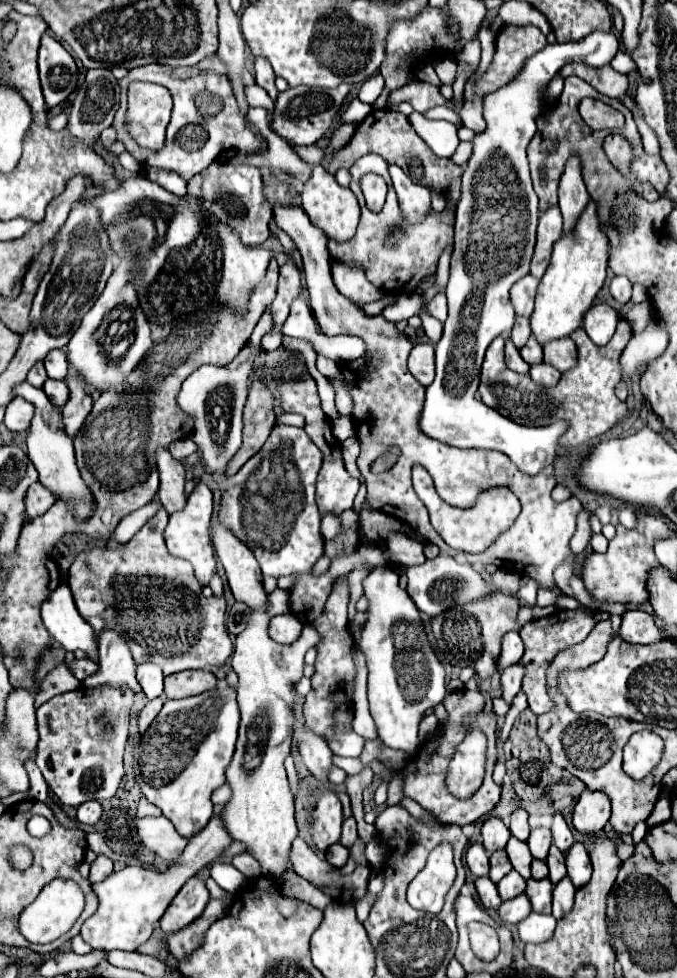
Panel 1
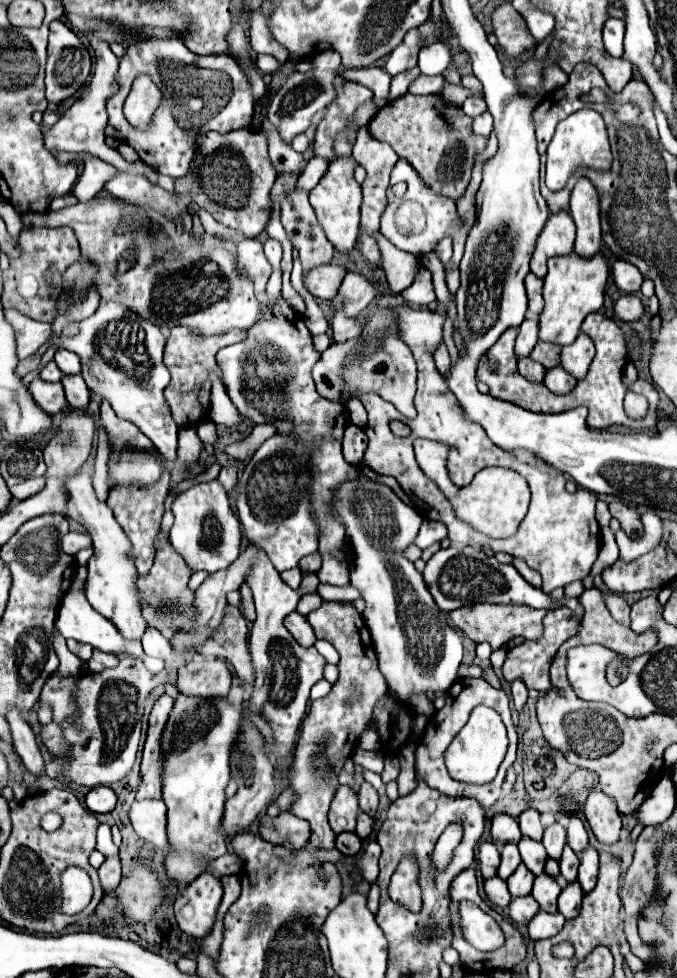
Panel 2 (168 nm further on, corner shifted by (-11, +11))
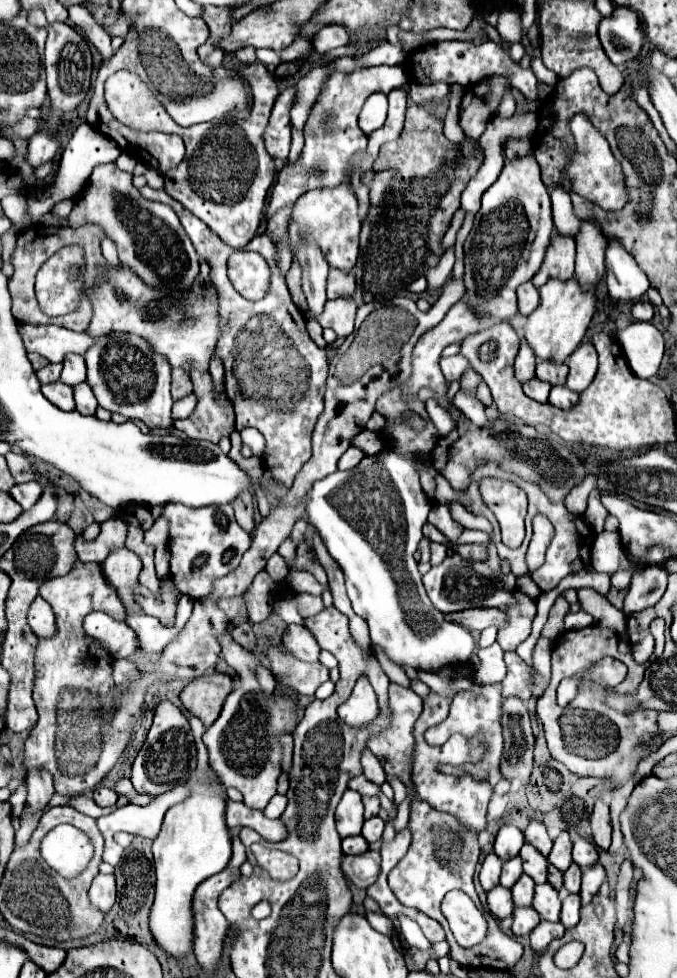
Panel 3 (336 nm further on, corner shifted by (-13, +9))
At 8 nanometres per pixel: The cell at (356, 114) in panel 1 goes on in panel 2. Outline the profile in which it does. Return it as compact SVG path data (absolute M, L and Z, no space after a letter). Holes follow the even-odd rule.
M343 82L343 92L333 100L331 106L327 106L327 114L325 118L319 122L317 126L317 134L315 134L315 154L333 160L333 138L339 130L345 130L351 122L351 116L355 112L355 108L371 98L371 90L365 88L363 84L357 82Z

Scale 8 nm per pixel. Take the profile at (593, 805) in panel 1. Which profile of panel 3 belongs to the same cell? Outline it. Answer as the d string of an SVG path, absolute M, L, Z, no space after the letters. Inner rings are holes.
M601 800L595 802L595 810L591 814L591 830L593 830L593 842L601 850L607 850L611 844L611 818L609 818L609 806Z

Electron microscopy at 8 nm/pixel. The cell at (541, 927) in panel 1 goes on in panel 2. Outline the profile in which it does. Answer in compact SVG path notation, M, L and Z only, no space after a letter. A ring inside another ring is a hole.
M537 912L533 916L533 920L529 922L529 936L531 940L543 940L543 938L551 938L555 936L561 928L563 928L563 914L549 914L549 912Z

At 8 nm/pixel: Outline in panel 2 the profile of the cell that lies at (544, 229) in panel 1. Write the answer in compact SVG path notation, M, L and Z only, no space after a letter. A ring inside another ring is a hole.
M567 210L551 214L545 228L537 238L537 246L531 258L531 272L539 278L547 274L547 260L551 256L563 256L573 252L575 224Z

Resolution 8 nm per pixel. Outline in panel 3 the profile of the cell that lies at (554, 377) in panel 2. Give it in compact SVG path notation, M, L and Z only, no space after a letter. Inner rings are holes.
M553 386L551 394L549 394L549 402L555 408L569 410L569 406L575 406L575 402L579 402L579 394L571 392L567 386Z

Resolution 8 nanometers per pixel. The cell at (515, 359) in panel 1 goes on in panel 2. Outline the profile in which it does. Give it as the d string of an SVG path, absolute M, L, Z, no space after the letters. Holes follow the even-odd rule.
M523 356L519 358L519 372L533 380L533 382L543 382L543 376L545 376L545 368L541 368L541 364L537 364L533 358L529 356Z

